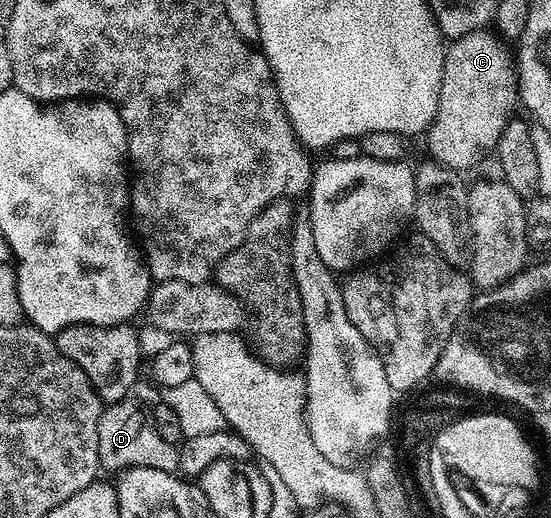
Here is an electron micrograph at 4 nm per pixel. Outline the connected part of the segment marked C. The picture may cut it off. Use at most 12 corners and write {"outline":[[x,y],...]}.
{"outline":[[501,34],[448,43],[428,157],[465,172],[519,106]]}

